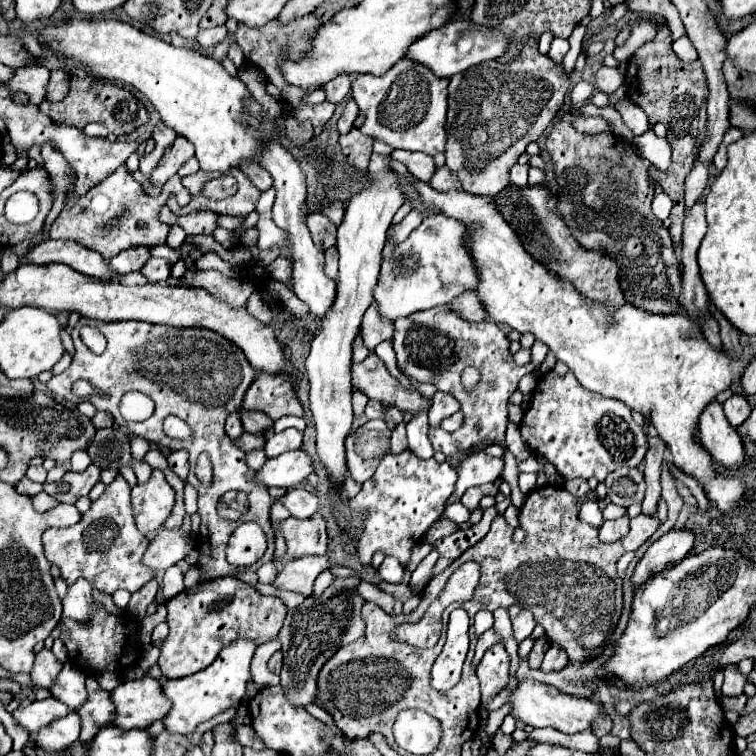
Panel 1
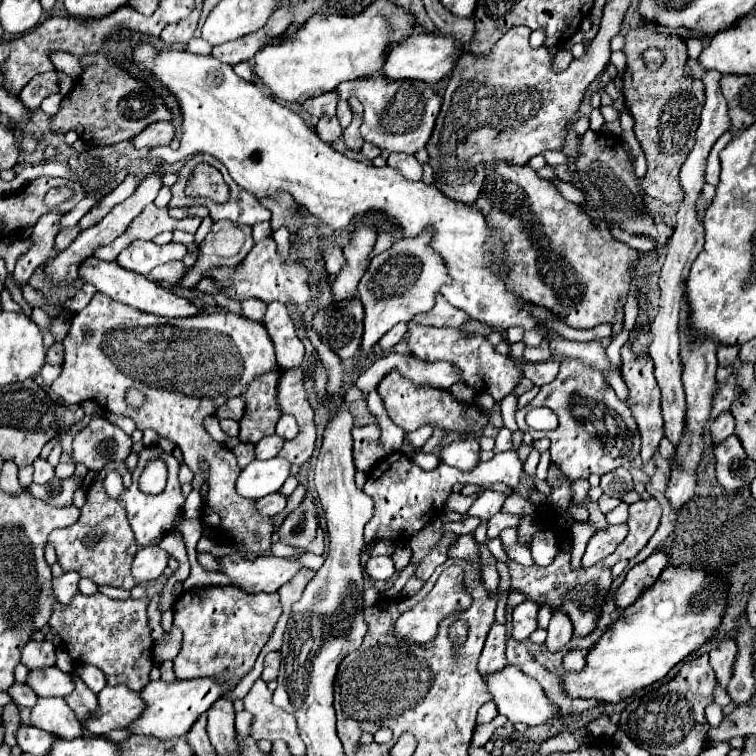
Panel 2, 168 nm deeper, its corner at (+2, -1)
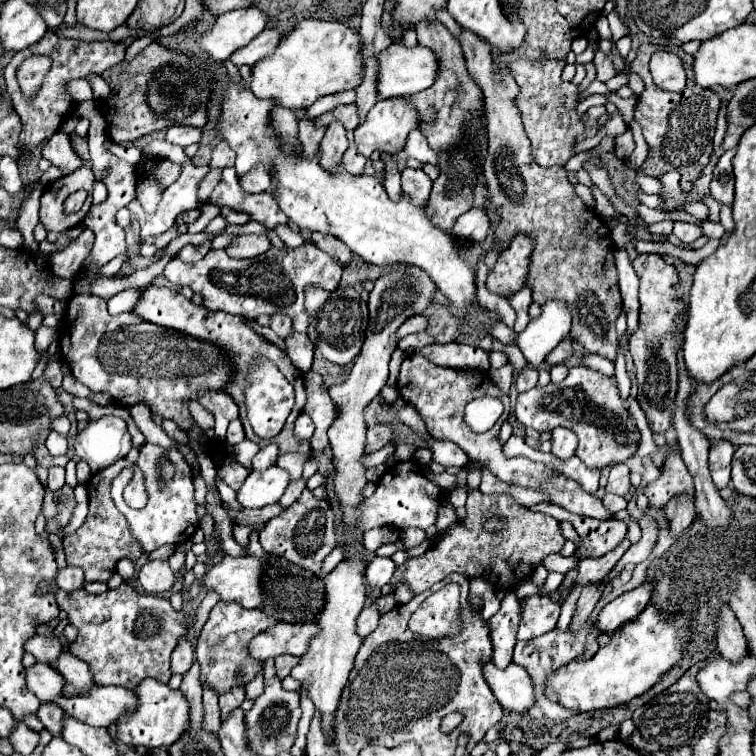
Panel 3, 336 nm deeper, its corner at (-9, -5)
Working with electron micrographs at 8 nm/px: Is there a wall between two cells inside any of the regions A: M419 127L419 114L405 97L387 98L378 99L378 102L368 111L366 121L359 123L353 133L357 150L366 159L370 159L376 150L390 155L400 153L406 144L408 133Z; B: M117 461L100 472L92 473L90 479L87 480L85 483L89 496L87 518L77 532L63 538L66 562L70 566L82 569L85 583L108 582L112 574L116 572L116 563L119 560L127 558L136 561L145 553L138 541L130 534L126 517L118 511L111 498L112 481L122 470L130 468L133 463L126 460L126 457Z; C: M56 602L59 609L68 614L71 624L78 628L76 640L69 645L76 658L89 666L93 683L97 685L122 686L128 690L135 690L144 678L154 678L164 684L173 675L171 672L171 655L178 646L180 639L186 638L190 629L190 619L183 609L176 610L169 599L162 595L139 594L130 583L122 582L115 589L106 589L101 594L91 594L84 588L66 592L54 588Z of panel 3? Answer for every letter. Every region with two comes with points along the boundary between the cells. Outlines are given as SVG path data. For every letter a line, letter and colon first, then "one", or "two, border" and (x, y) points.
A: one
B: one
C: one

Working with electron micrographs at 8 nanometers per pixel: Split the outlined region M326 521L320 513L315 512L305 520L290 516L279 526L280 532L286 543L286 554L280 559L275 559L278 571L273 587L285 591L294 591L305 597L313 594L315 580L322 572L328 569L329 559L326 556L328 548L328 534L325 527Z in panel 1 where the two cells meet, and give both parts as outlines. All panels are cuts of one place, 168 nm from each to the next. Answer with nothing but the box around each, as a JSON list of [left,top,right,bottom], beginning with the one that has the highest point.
[[275,512,328,566],[273,555,329,597]]

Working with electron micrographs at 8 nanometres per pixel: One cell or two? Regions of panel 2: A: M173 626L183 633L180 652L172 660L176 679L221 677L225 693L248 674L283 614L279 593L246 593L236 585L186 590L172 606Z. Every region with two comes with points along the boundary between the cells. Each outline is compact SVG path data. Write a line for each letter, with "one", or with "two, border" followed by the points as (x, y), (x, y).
A: one

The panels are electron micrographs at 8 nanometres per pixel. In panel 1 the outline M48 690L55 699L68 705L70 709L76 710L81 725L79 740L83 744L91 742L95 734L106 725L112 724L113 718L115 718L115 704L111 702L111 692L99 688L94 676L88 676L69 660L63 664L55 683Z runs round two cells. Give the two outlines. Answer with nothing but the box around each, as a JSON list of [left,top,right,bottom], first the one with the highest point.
[[48,660,88,710],[76,676,115,744]]

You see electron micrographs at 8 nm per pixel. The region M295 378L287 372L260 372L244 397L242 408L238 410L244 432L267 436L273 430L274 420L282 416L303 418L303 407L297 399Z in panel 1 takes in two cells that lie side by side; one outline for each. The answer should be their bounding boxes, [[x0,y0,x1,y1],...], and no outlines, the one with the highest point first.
[[242,372,303,420],[238,408,274,436]]

